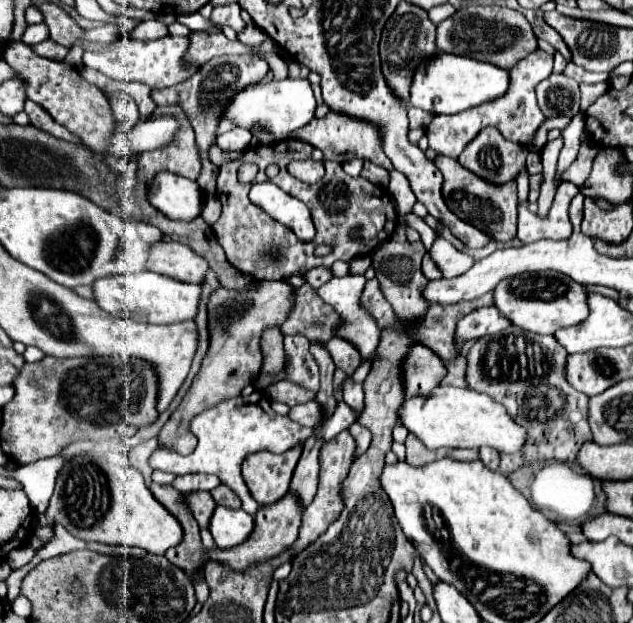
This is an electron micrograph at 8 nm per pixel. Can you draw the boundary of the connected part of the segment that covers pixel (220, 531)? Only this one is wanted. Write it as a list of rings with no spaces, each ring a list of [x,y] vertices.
[[[218,505],[210,519],[210,533],[216,547],[230,549],[248,539],[254,529],[254,517],[242,509],[230,509]]]

